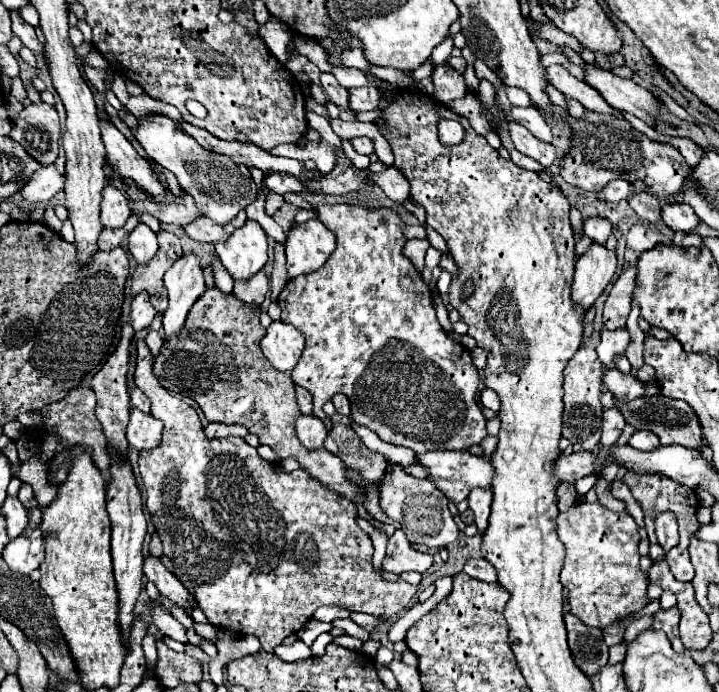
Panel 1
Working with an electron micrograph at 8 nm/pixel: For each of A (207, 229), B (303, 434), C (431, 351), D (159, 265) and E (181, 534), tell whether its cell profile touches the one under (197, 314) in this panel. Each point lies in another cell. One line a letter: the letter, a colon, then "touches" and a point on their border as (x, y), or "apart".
A: apart
B: touches (298, 438)
C: touches (292, 378)
D: apart
E: touches (326, 485)

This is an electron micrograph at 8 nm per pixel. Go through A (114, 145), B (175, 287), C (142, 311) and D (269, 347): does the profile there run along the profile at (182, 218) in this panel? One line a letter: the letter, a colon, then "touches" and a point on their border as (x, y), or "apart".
A: touches (155, 197)
B: apart
C: apart
D: apart

